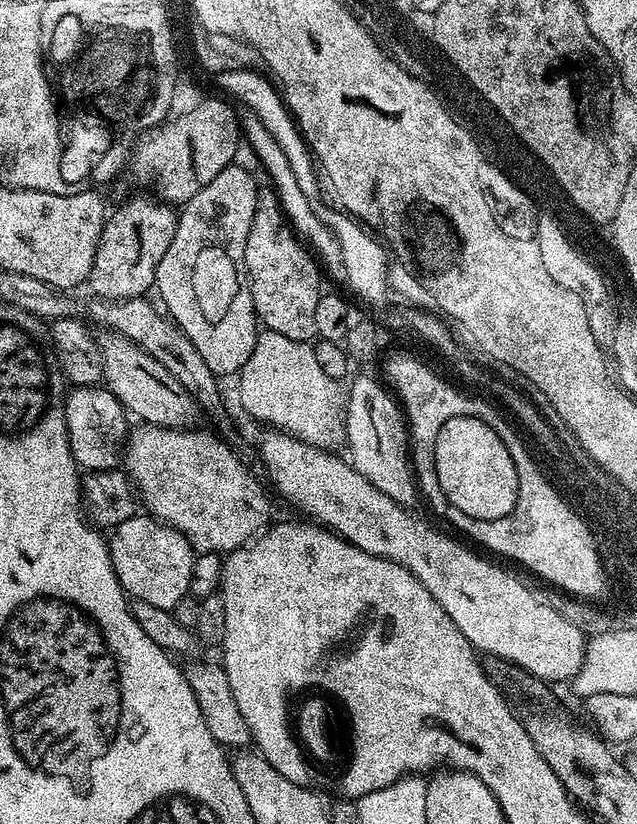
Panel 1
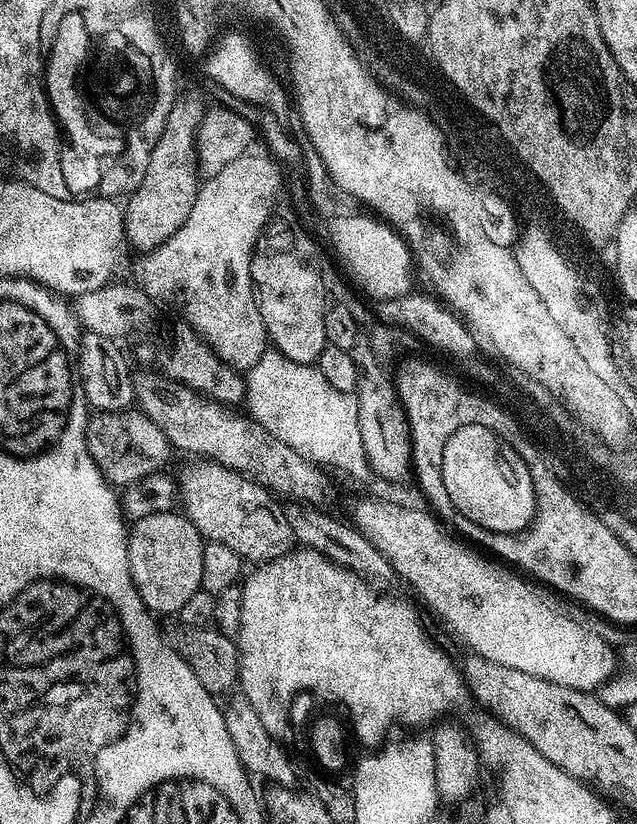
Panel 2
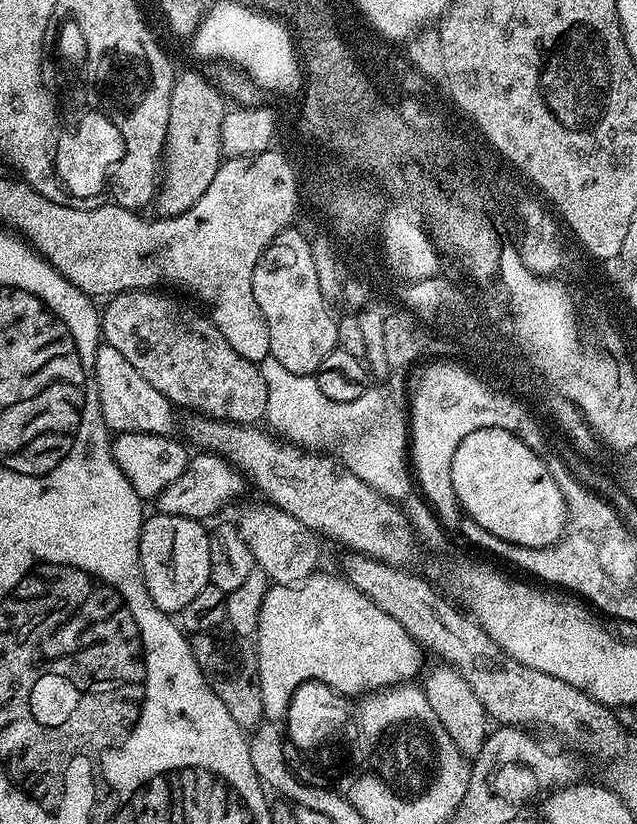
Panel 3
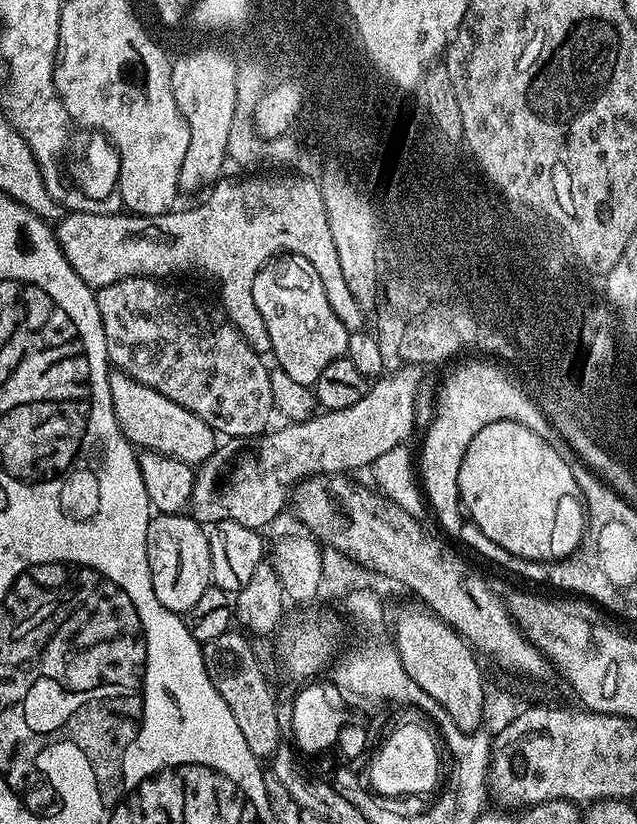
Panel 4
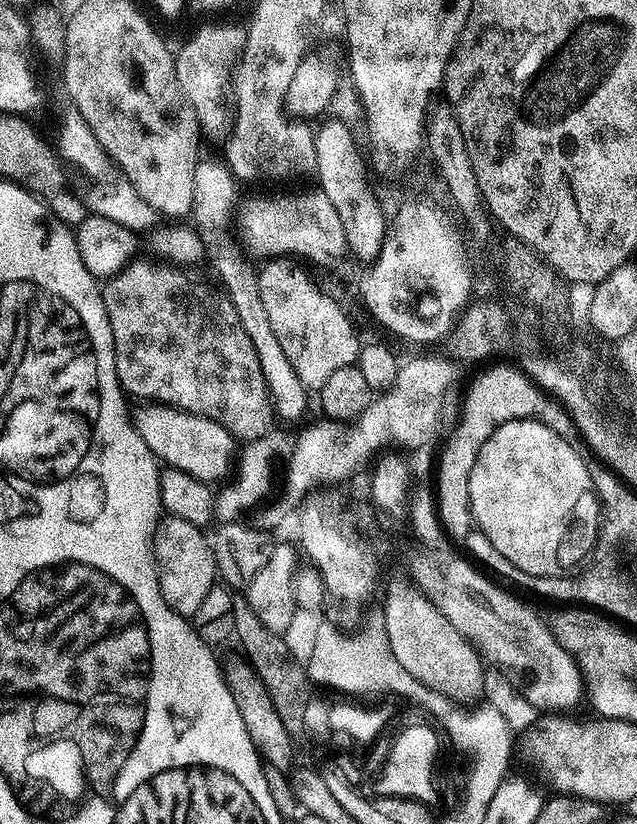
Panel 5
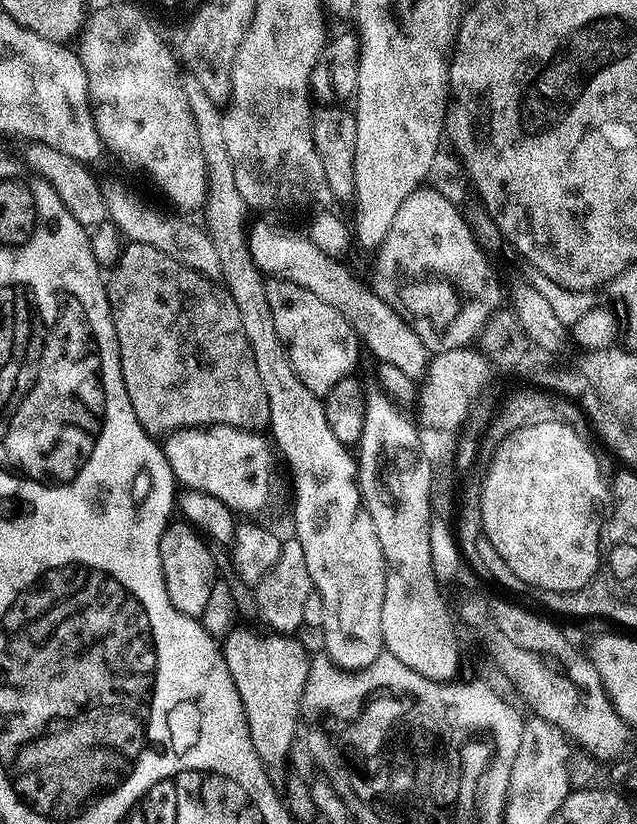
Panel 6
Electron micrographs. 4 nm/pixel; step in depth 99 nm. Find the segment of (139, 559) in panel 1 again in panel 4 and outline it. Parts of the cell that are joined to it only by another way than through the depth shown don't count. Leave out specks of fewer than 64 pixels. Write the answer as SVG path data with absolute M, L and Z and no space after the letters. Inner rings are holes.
M153 515L146 530L146 554L154 582L154 594L158 594L158 602L162 602L162 606L166 606L166 610L186 614L194 606L194 602L198 602L198 598L202 598L202 594L206 594L206 590L213 587L208 533L192 519L191 515Z

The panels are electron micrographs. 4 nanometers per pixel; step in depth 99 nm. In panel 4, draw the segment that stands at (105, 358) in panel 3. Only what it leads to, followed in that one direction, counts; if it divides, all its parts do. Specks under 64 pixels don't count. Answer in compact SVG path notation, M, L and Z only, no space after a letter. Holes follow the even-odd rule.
M109 371L108 381L118 426L125 438L137 449L161 452L193 466L213 459L215 452L212 451L216 448L218 436L209 424L198 418L198 414L178 406L178 402L170 402L162 394L158 394L158 390L142 386L142 382L130 378L124 372Z

